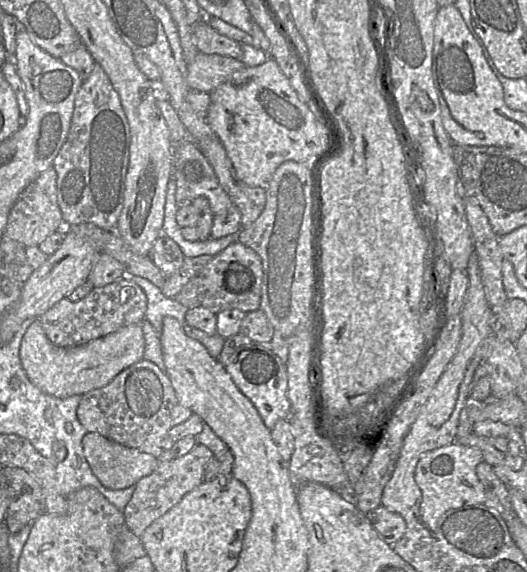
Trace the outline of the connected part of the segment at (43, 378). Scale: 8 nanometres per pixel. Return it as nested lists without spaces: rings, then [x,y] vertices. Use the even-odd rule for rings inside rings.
[[[35,319],[26,328],[20,345],[20,361],[30,381],[42,392],[67,398],[102,388],[120,372],[144,357],[145,338],[141,323],[131,324],[86,344],[63,348],[54,345]]]

